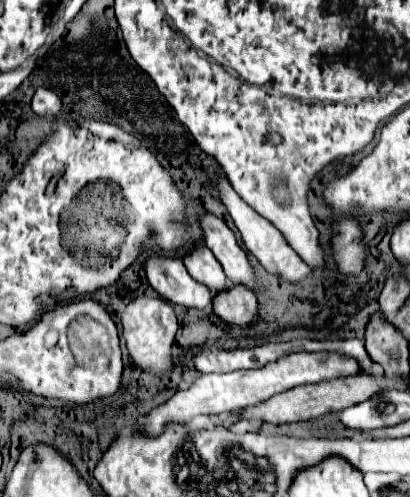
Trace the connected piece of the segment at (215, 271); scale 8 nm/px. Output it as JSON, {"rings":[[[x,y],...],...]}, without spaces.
{"rings":[[[197,244],[189,254],[183,256],[183,262],[189,274],[201,284],[205,284],[213,294],[229,288],[229,282],[223,274],[221,264],[213,256],[213,252],[205,248],[205,244]]]}

